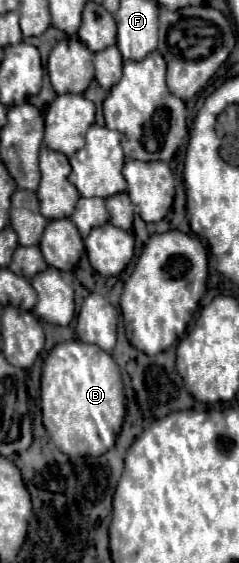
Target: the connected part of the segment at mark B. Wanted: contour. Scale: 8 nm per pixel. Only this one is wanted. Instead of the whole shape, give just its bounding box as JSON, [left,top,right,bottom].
[41,340,125,456]

